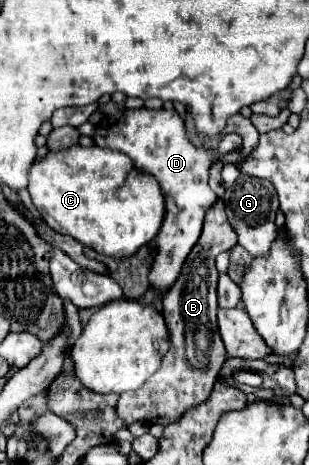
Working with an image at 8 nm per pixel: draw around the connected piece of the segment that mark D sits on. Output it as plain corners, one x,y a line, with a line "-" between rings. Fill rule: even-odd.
139,108
139,110
121,110
115,116
103,118
95,126
93,142
95,146
101,146
101,148
125,152
135,164
139,164
141,170
153,174
161,184
165,204
167,204
167,214
165,214
161,232
155,238
159,252
155,256
149,282
153,284
153,288
163,292
177,280
183,260
187,258
187,254
191,252
191,248
197,244
201,236
205,212
217,200
215,192
207,184
209,168
215,162
215,154
221,156
223,152
233,152
241,144
241,140
235,134
225,134
217,148
193,146
185,134
185,122
175,112
175,108
171,110

